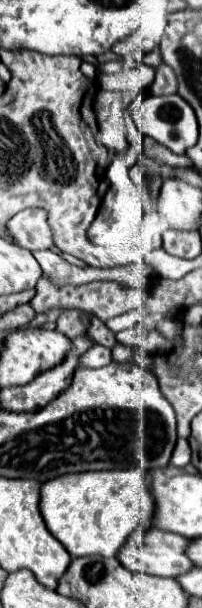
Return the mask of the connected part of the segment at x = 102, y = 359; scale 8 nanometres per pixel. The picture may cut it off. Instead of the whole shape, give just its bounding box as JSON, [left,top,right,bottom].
[78,344,112,368]

